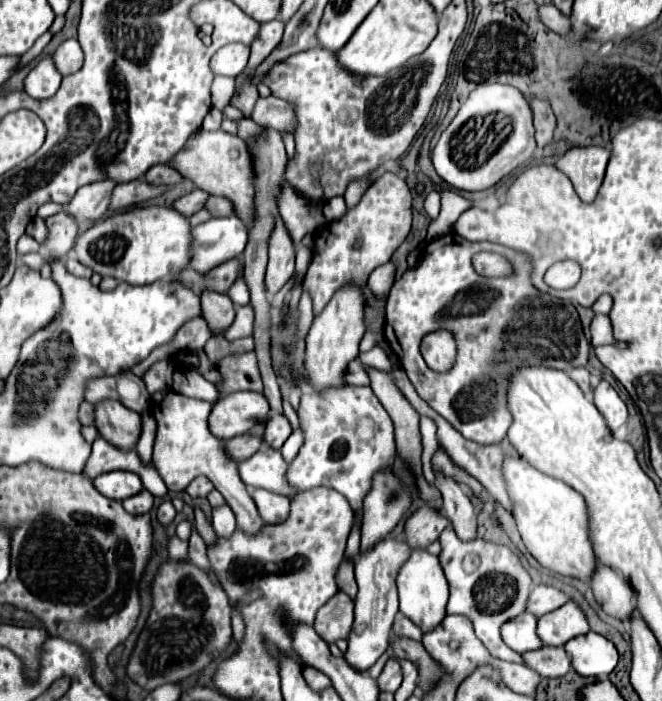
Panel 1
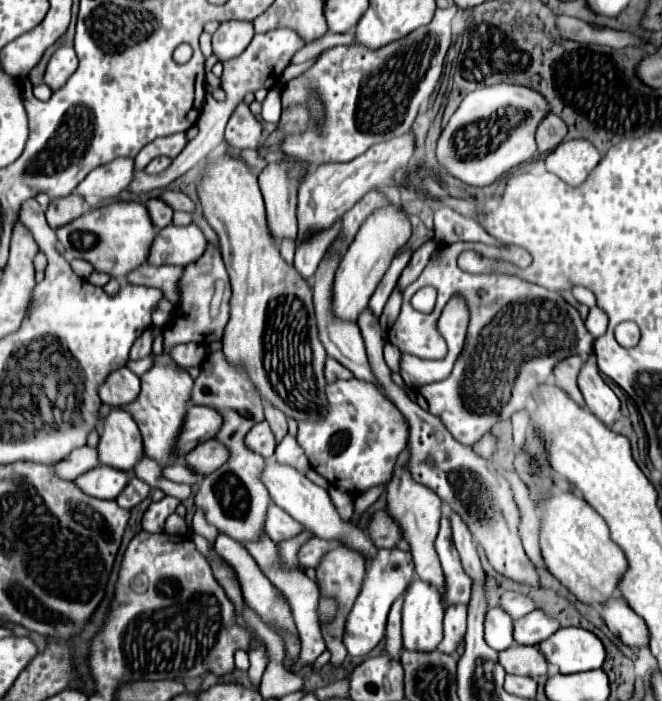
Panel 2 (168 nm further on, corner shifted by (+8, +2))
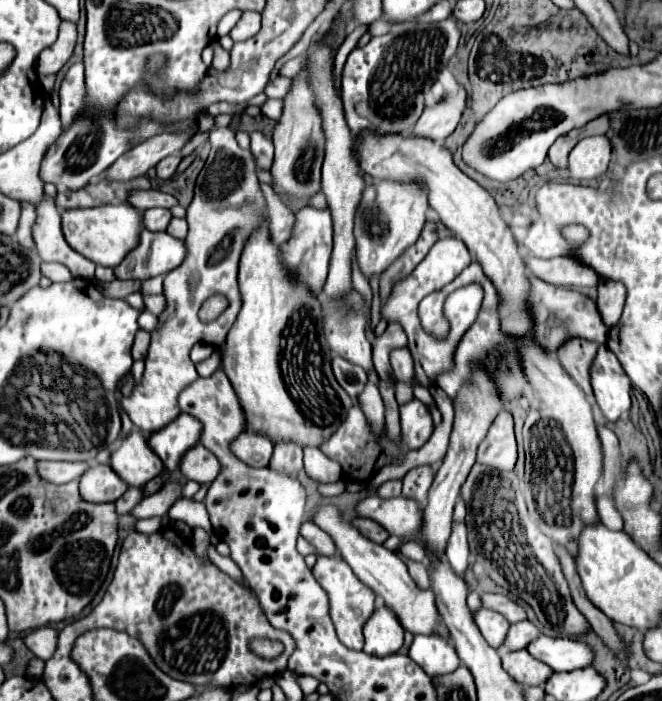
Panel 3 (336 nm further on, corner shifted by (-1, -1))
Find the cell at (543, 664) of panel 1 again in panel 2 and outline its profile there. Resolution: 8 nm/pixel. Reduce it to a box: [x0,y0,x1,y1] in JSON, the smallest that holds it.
[499,645,547,677]

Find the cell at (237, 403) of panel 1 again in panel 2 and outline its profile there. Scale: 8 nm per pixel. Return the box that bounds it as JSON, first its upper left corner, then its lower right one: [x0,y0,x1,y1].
[179,407,221,455]

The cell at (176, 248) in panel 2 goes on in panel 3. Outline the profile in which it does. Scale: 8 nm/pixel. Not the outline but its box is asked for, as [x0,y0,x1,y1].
[114,230,186,280]

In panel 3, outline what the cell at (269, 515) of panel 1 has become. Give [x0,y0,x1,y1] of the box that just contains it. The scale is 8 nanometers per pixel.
[300,520,336,556]

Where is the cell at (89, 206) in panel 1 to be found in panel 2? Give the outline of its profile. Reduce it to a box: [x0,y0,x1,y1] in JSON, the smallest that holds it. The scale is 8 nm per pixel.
[75,159,133,203]

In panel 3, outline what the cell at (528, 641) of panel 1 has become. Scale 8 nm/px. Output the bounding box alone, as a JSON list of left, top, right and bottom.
[474,608,510,648]

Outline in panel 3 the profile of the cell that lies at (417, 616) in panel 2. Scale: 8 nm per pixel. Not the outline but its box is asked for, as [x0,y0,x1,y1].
[410,634,460,674]

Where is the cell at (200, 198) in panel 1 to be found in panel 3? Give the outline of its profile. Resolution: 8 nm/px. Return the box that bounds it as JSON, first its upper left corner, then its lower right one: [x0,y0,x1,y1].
[144,208,172,232]

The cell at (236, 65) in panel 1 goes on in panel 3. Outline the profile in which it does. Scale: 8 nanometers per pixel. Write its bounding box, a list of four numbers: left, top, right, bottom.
[230,12,262,42]

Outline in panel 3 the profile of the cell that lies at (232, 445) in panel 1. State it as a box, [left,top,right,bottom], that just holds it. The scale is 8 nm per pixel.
[180,444,220,484]

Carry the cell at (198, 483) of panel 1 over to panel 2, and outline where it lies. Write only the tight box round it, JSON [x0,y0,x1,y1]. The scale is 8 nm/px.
[163,463,201,485]

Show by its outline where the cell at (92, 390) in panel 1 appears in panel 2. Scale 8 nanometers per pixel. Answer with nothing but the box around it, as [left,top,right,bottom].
[99,367,139,407]

